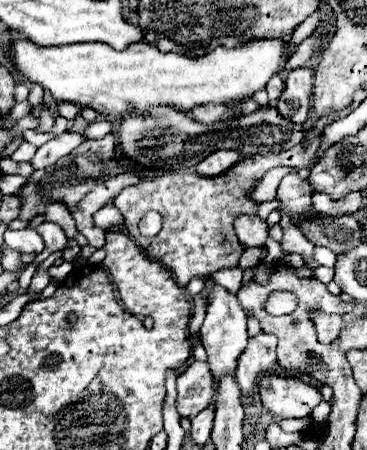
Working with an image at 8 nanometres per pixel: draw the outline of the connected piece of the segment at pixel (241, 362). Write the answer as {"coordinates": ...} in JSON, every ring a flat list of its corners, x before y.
{"coordinates":[[258,333,248,339,248,347,238,357,236,381,242,391,252,389,262,373,276,371,276,337,268,333]]}

